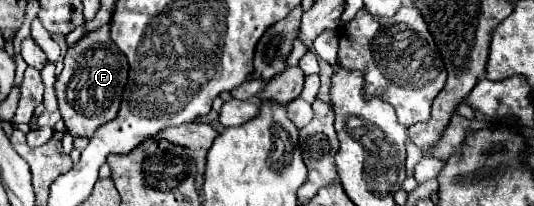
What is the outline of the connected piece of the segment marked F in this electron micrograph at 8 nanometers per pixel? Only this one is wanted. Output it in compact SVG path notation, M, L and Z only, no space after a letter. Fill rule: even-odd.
M105 24L69 46L65 54L65 68L55 82L61 116L67 130L75 136L91 138L101 124L117 116L121 106L121 96L129 76L129 62L125 60L125 54L121 54L119 48L113 44L109 32L111 24Z

